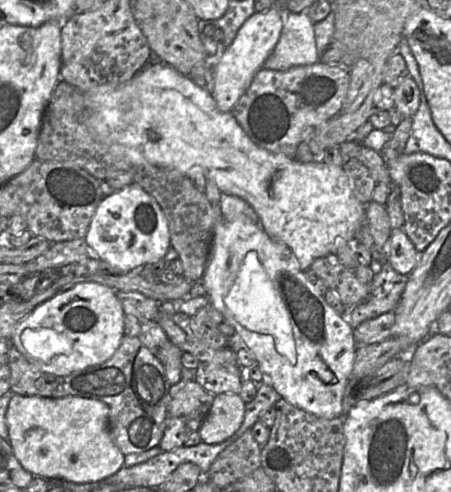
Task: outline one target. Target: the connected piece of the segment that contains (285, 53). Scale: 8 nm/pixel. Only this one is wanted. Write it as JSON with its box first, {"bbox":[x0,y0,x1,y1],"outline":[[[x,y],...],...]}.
{"bbox":[263,9,319,71],"outline":[[[288,9],[279,11],[283,18],[280,38],[270,56],[263,64],[264,69],[286,71],[294,66],[312,65],[319,61],[314,22],[306,12],[293,13]]]}

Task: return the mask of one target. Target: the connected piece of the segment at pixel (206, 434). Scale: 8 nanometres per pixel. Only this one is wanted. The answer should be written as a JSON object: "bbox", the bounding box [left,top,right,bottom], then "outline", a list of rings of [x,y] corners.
{"bbox":[197,394,245,444],"outline":[[[239,394],[215,395],[211,408],[197,431],[202,442],[219,444],[234,435],[244,420],[245,407]]]}

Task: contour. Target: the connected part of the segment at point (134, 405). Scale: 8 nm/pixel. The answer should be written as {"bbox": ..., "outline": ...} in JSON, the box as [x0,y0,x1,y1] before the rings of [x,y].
{"bbox":[9,336,170,455],"outline":[[[124,336],[115,354],[106,362],[68,376],[54,376],[39,370],[31,364],[13,345],[9,349],[10,391],[21,396],[63,398],[77,396],[102,401],[109,407],[109,432],[113,442],[124,455],[143,453],[157,447],[163,437],[170,388],[164,366],[138,337]]]}

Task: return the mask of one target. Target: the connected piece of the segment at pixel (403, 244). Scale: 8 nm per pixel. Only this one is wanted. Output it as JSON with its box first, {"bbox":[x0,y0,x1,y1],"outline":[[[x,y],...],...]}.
{"bbox":[388,227,419,275],"outline":[[[403,227],[391,230],[388,241],[388,261],[396,272],[409,275],[417,266],[419,256]]]}

